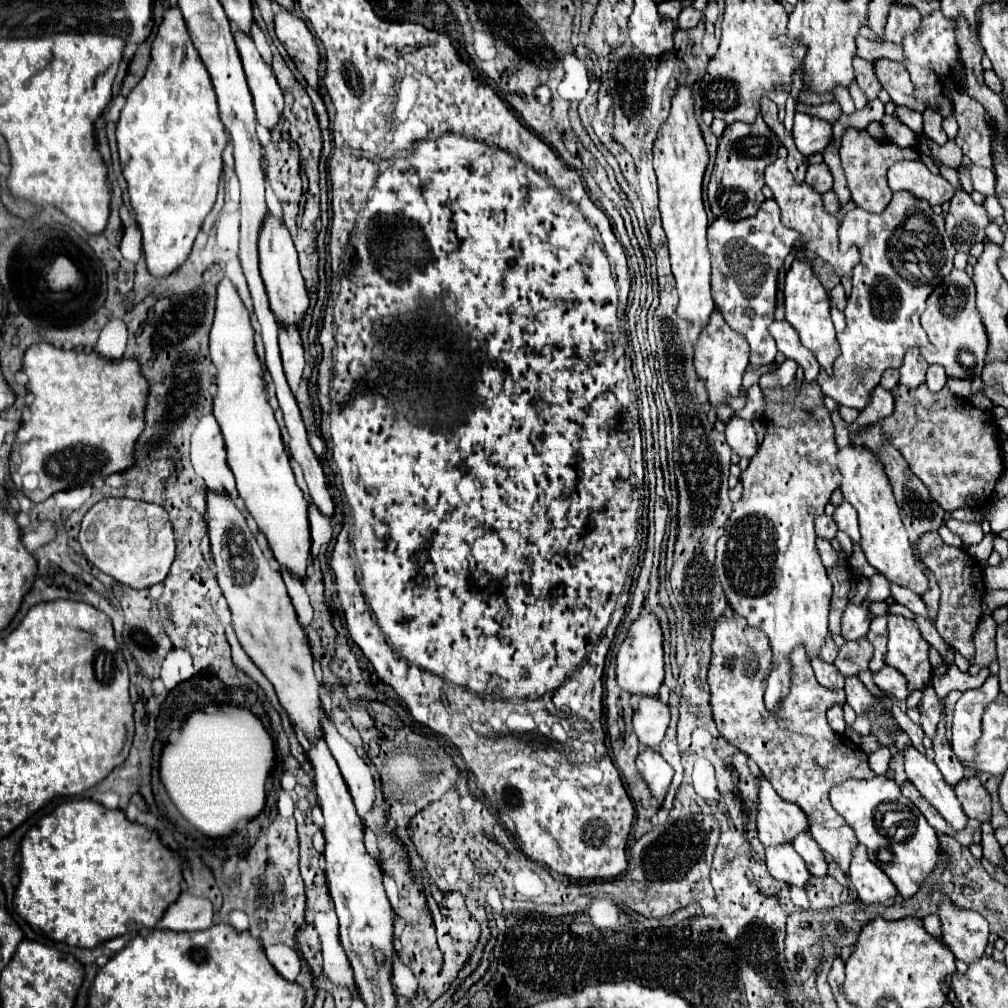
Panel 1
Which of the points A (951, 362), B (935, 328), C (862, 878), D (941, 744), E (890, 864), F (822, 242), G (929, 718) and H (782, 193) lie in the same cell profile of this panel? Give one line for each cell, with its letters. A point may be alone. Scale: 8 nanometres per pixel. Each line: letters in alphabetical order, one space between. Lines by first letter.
A B
C
D
E
F H
G

